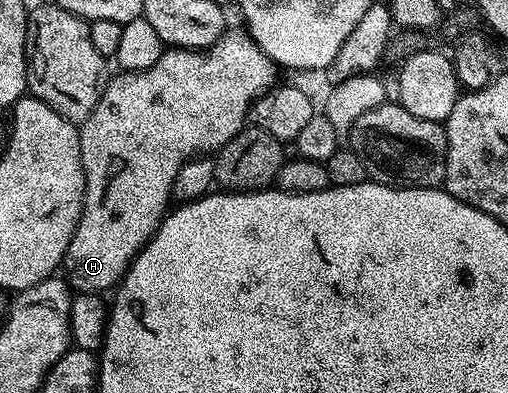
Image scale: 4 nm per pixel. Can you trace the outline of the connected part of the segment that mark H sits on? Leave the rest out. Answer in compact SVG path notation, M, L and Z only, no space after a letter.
M226 33L213 47L204 50L168 49L165 50L162 57L158 57L158 61L154 61L154 65L150 65L150 69L120 73L117 74L117 79L116 76L109 78L98 105L94 105L94 113L90 113L90 117L79 128L82 169L84 170L84 208L80 214L78 225L74 229L74 237L70 237L70 245L66 249L62 264L63 278L73 292L81 295L100 295L105 293L104 291L109 290L108 292L111 292L119 284L124 274L127 273L132 258L148 244L148 240L151 239L157 227L160 226L160 220L164 218L169 210L170 200L172 199L172 186L174 185L174 177L178 177L178 169L182 169L182 165L186 165L186 161L219 151L239 131L244 130L252 104L277 82L276 74L278 74L276 64L273 63L269 55L262 53L262 49L252 39L251 35L247 33L241 33L241 35Z

